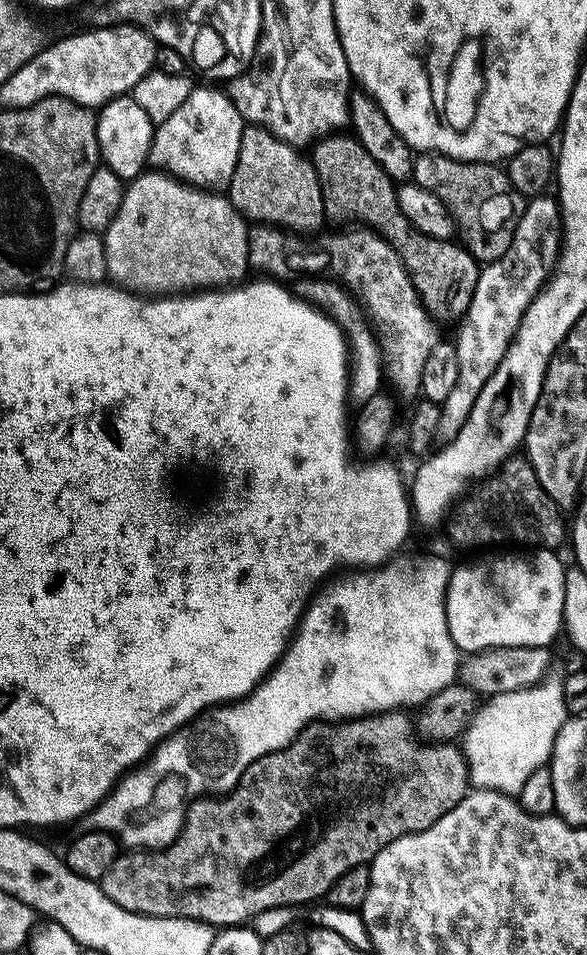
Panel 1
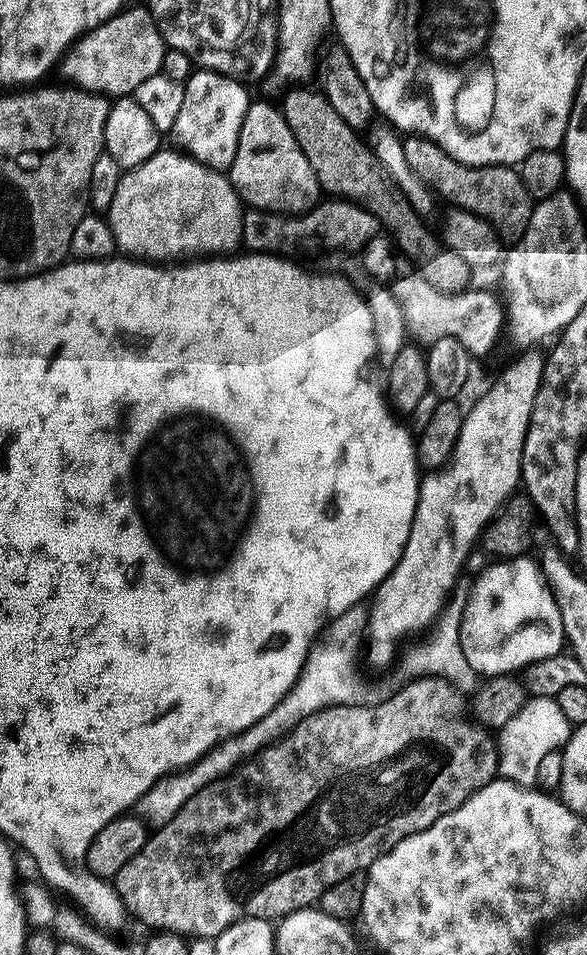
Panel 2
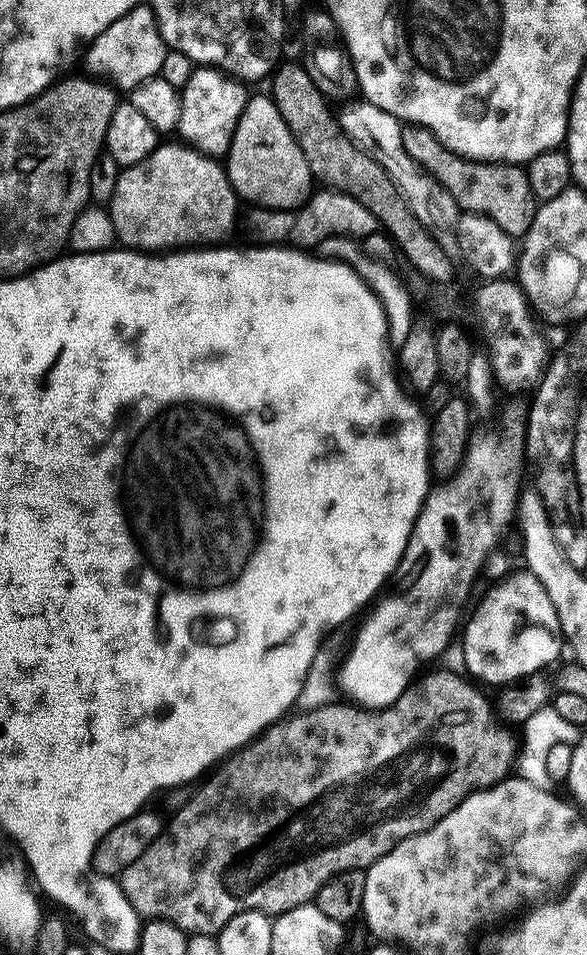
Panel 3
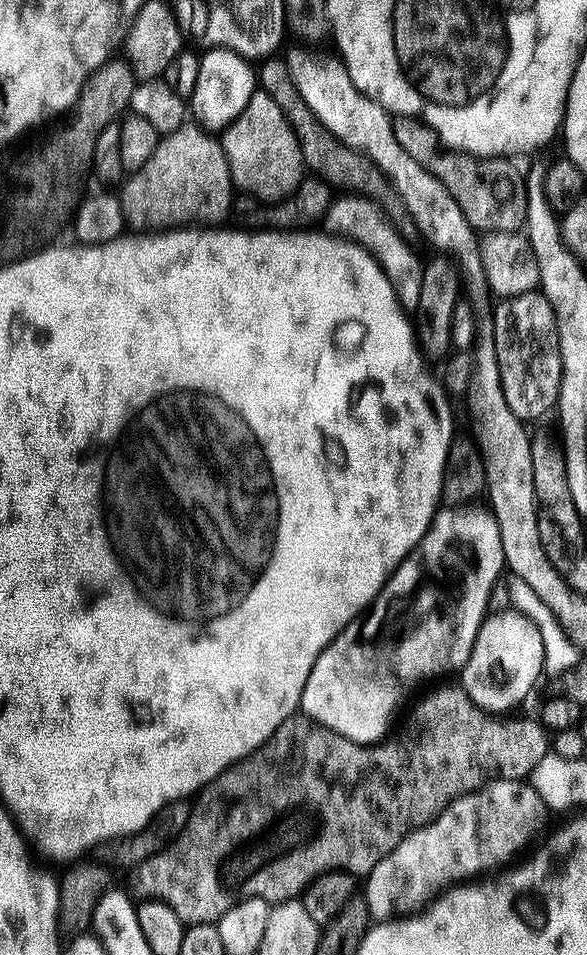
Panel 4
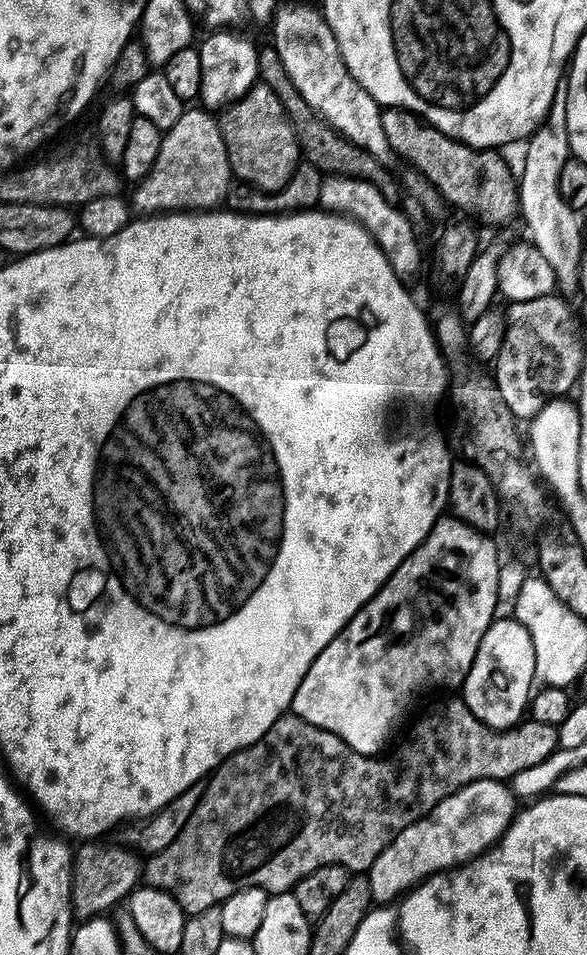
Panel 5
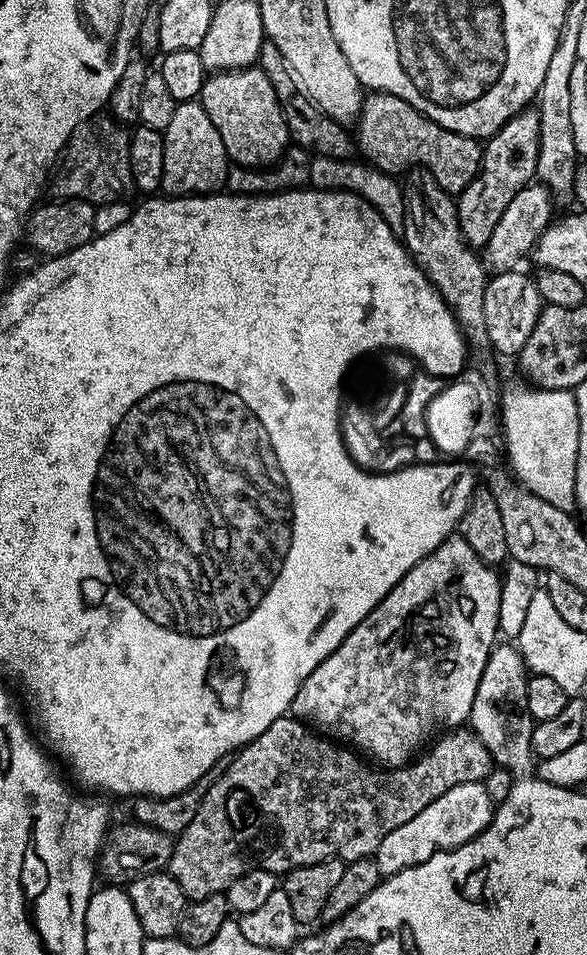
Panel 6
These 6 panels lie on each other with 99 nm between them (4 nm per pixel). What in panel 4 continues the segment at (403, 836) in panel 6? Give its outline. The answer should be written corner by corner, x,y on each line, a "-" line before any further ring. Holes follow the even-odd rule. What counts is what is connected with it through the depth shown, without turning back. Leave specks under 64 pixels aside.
495,779
484,785
478,792
469,792
445,808
432,823
424,828
415,828
408,837
386,858
376,863
366,877
368,889
362,892
368,902
369,917
384,922
389,918
400,918
405,914
416,914
445,890
461,882
472,882
485,874
495,873
507,862
508,856
516,856
536,836
544,824
546,807
531,783
524,780

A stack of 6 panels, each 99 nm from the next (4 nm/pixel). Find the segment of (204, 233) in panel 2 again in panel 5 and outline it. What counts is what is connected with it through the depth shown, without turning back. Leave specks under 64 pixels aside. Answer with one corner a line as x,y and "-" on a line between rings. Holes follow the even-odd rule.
188,106
182,118
164,132
162,150
158,150
150,174
135,185
136,193
130,196
130,204
140,214
216,210
227,201
233,183
219,119
203,107

